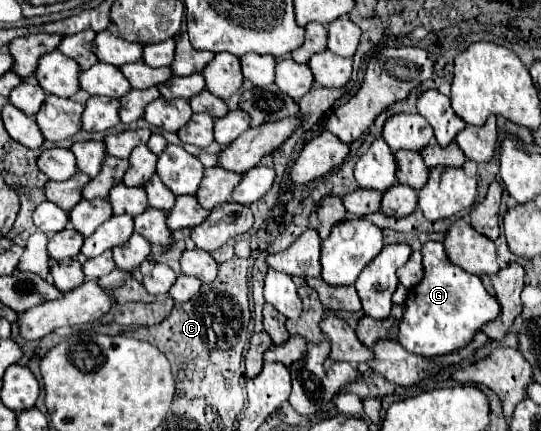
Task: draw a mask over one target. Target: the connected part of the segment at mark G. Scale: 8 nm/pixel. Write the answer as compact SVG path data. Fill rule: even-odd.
M426 242L422 246L422 262L424 278L418 286L408 290L408 298L404 302L406 310L398 330L398 342L408 352L426 358L458 352L472 342L484 324L498 318L500 304L484 290L478 276L472 276L448 260L442 242Z

